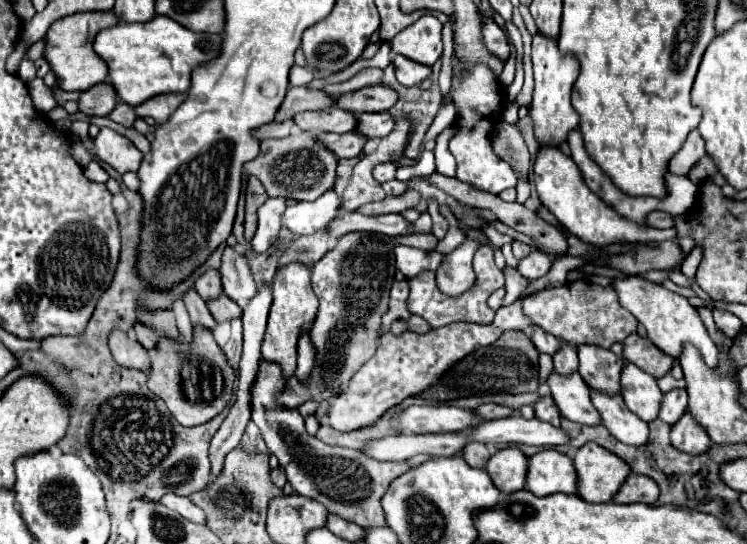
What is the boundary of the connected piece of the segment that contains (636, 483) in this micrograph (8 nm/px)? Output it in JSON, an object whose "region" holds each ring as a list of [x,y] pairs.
{"region":[[[630,474],[620,490],[614,494],[612,502],[616,504],[632,504],[632,502],[642,502],[642,504],[656,504],[658,502],[658,486],[650,478]]]}

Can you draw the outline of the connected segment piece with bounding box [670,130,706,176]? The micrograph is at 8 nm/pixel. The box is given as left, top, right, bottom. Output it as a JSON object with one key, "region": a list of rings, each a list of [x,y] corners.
{"region":[[[694,130],[686,144],[682,146],[682,150],[672,158],[670,162],[670,172],[676,174],[676,176],[688,176],[690,168],[704,156],[704,140],[700,138],[700,134]]]}

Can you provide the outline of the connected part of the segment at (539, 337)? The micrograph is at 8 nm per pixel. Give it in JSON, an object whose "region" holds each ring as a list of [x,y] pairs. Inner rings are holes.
{"region":[[[532,326],[532,342],[536,344],[536,348],[540,350],[540,352],[544,352],[544,354],[550,354],[550,356],[554,356],[558,350],[560,350],[560,340],[558,338],[554,338],[552,334],[544,334],[544,330],[540,330],[540,328],[536,328],[536,326]]]}

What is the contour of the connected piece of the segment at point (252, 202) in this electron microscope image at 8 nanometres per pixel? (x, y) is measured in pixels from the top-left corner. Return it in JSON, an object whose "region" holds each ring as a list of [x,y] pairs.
{"region":[[[250,178],[248,180],[248,188],[246,188],[246,230],[244,230],[244,238],[246,242],[252,240],[254,232],[256,232],[256,210],[268,200],[268,194],[264,190],[264,186],[258,182],[258,178]]]}

